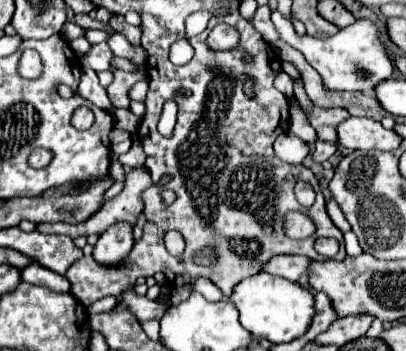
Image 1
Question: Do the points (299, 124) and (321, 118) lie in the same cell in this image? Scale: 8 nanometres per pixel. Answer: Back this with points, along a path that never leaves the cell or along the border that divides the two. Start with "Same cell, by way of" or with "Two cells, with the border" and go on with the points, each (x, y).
Two cells, with the border (308, 114), (309, 123), (311, 124), (311, 127), (313, 127), (313, 129), (315, 129), (315, 131), (317, 132), (317, 141)

